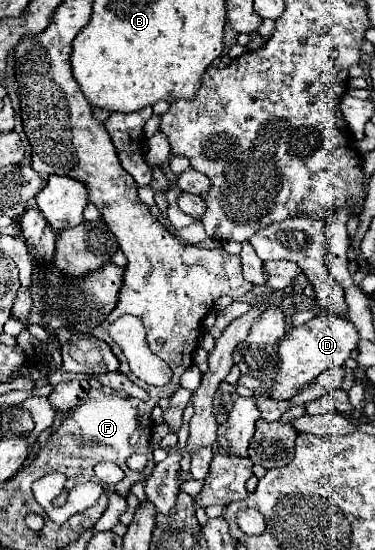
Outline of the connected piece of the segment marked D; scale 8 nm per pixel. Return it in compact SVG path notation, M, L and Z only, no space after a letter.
M317 315L303 327L291 329L289 335L285 335L279 341L277 353L281 365L267 397L273 401L289 401L291 397L295 397L295 393L299 393L301 387L311 383L325 369L341 367L345 359L351 355L351 351L357 349L357 343L359 343L359 335L355 325L347 319L333 319L329 315Z

